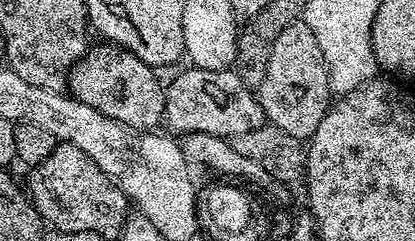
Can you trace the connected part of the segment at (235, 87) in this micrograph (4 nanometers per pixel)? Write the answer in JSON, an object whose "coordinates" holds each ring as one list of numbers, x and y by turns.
{"coordinates":[[186,68,165,86,164,114,162,121,168,131,176,135,208,134,228,140,241,132,264,125,263,109,256,91,241,80,234,69,200,70]]}

